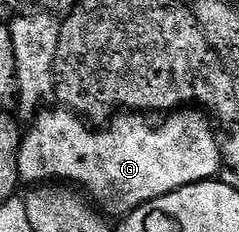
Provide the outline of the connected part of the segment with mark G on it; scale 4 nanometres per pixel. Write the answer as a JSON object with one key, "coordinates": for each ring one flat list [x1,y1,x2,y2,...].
{"coordinates":[[181,108,169,113,165,117,168,119,158,123,157,126,151,126,144,119,147,117,143,113,121,112,107,123,106,128,89,128,85,119,73,114,70,110,48,109,41,109,31,119,32,127,29,130,27,127,20,139,18,172,21,183,75,184,105,215,133,214,139,206,145,206,147,202,152,202,155,198,161,198,187,186,195,186,198,182,215,179,219,175,216,173,219,172,220,166,222,167,221,139,219,137,216,139,209,115,199,109]]}

